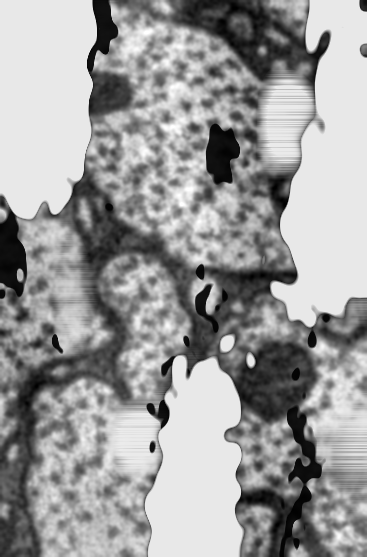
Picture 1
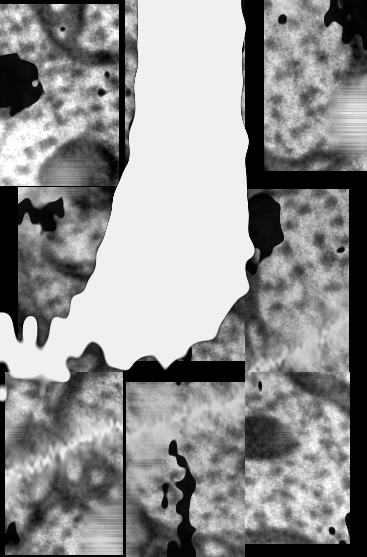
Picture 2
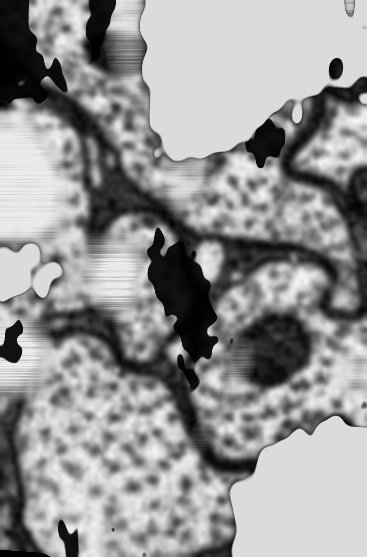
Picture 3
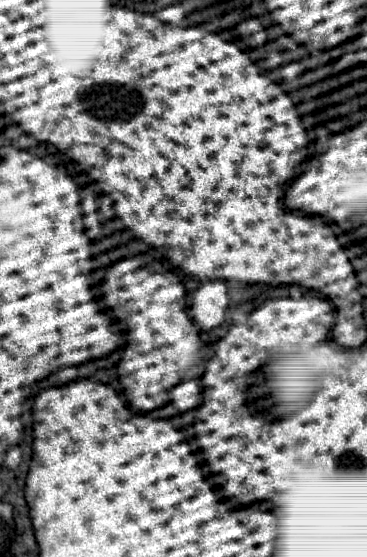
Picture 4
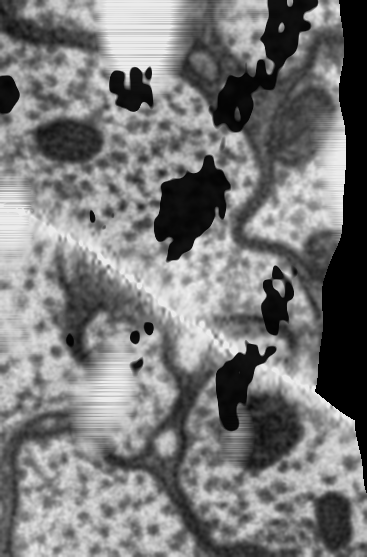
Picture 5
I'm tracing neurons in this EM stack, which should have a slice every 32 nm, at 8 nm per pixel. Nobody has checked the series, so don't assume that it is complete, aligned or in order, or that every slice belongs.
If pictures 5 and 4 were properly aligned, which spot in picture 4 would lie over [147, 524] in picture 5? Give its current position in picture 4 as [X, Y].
[166, 475]

